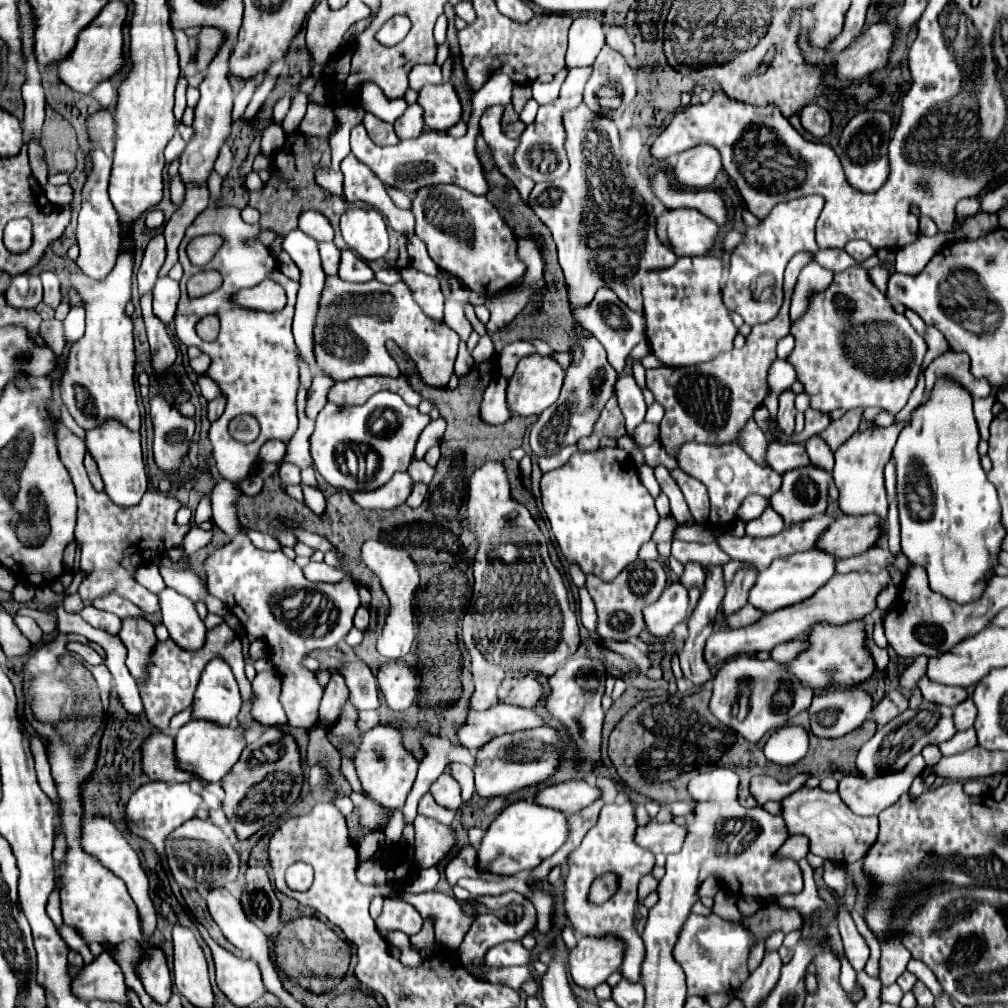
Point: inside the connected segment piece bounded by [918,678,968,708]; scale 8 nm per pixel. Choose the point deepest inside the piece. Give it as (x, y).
(946, 695)

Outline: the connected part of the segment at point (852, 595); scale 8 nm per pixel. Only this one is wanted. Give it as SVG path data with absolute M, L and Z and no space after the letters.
M886 570L864 572L864 574L858 574L858 572L836 574L812 598L806 598L806 602L798 602L798 604L786 606L784 610L766 614L760 620L756 620L752 626L714 632L704 646L704 660L708 662L708 666L718 666L740 654L756 654L760 650L770 652L776 644L802 638L816 622L844 624L850 620L862 620L876 608L876 596L888 582L890 582L890 574Z

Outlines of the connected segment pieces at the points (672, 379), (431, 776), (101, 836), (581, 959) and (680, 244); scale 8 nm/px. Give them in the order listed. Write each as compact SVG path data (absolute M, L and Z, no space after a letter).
M796 254L784 272L784 302L780 314L772 322L756 324L746 336L746 344L740 350L728 350L712 358L712 362L682 366L682 368L656 368L646 370L646 386L654 394L656 402L664 406L666 414L660 422L662 446L672 456L684 442L704 442L704 444L732 444L744 422L752 416L766 394L766 374L770 364L776 360L776 342L790 330L790 296L794 292L800 270L812 262L812 254Z
M424 734L420 738L420 746L424 750L424 758L420 762L420 768L418 768L418 778L414 782L414 788L412 792L408 794L408 800L406 800L406 806L402 808L402 814L404 814L404 824L412 824L414 818L416 818L416 806L418 806L418 800L428 792L430 784L442 774L444 766L452 764L452 762L460 762L460 764L468 764L470 768L474 766L474 758L472 754L456 744L456 742L450 742L448 738L444 736L438 736L438 734Z
M84 818L84 822L82 822L82 846L84 846L86 852L96 856L102 866L112 870L114 874L118 874L126 882L128 892L130 892L132 900L138 906L142 930L144 930L146 936L150 936L154 932L154 928L156 928L156 910L154 910L152 900L150 900L148 878L146 878L146 872L144 872L142 864L140 864L136 852L128 846L128 842L122 838L122 834L114 828L112 820L108 820L108 818Z
M580 938L570 950L570 976L576 986L592 990L620 968L624 944L616 938Z
M692 208L666 210L656 218L656 236L676 256L706 254L718 234L718 224Z

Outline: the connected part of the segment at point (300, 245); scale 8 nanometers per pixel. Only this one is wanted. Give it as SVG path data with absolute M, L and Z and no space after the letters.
M292 230L292 234L286 234L282 248L290 254L290 258L300 268L300 290L298 290L298 302L296 302L296 314L294 314L294 338L296 346L300 348L304 360L310 364L312 370L316 370L314 354L312 354L312 330L314 330L314 314L320 300L320 290L324 288L324 272L320 266L320 254L318 254L318 242L314 238L308 238L302 230Z

